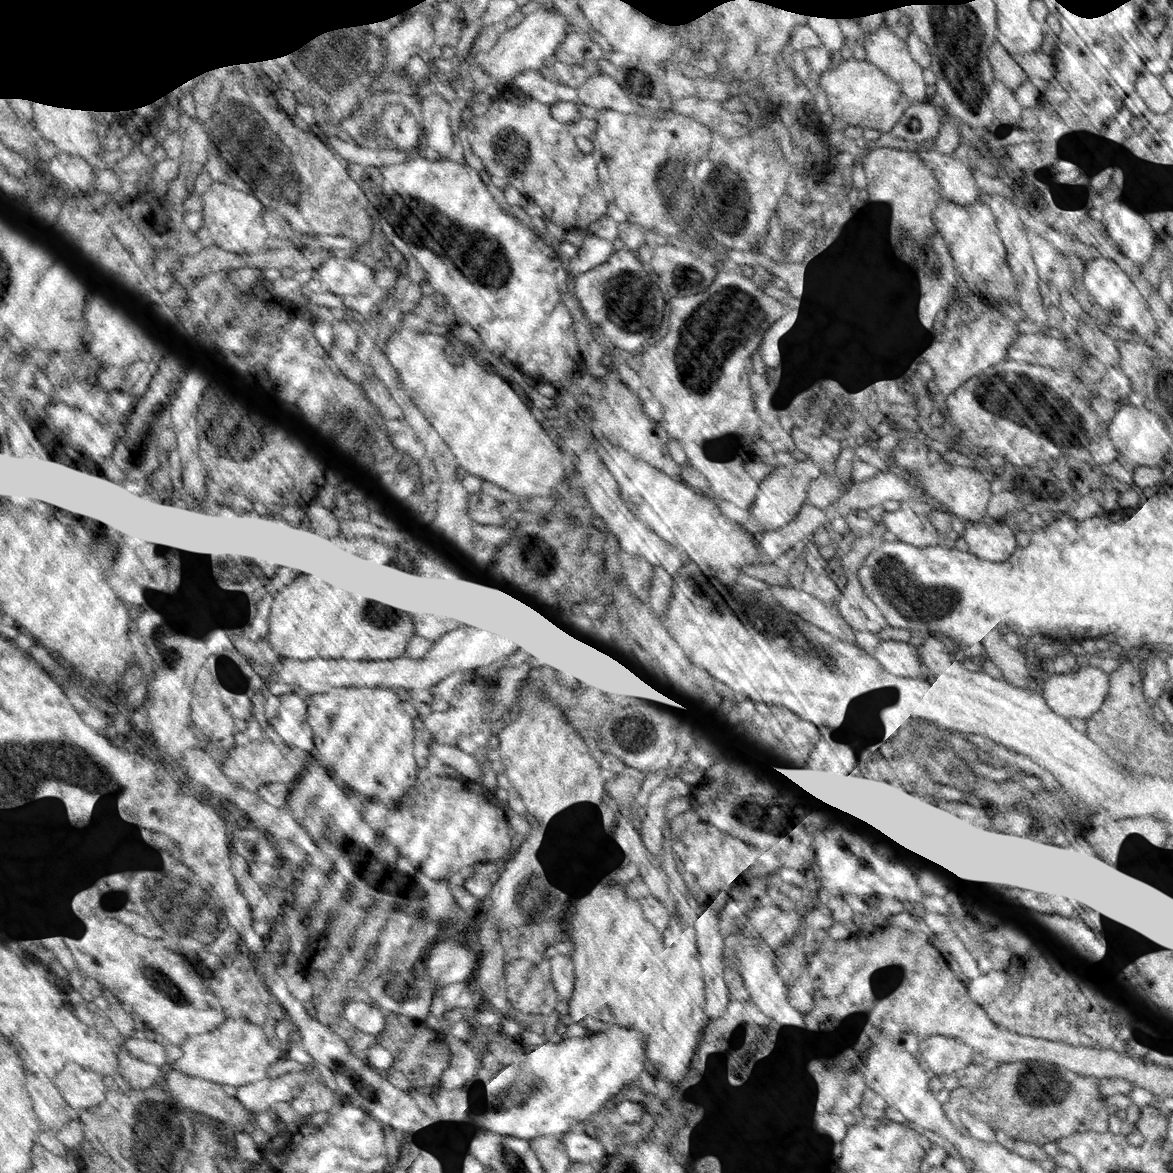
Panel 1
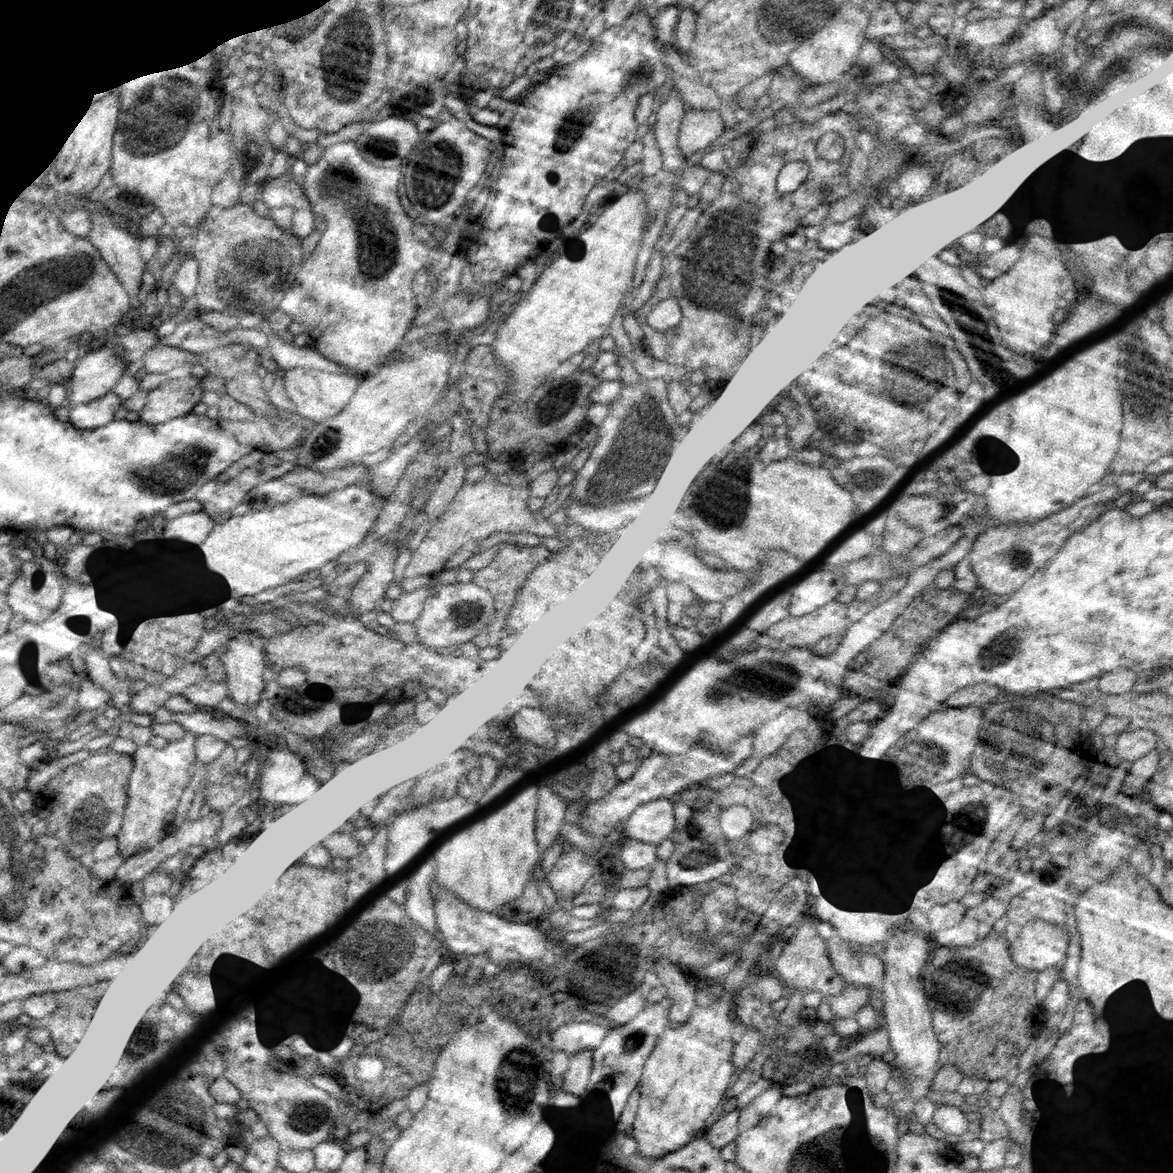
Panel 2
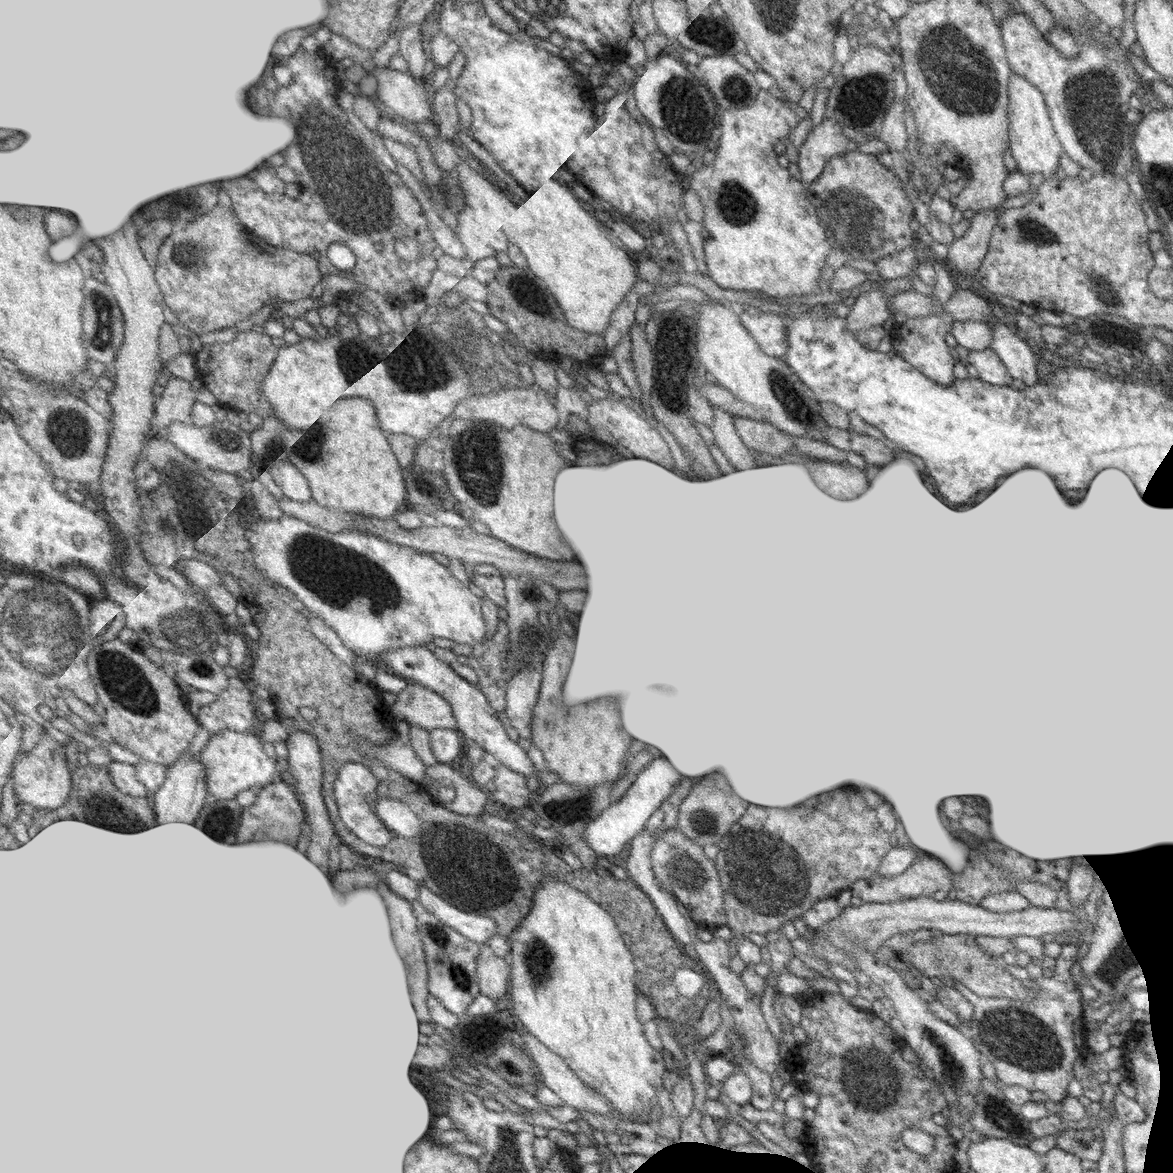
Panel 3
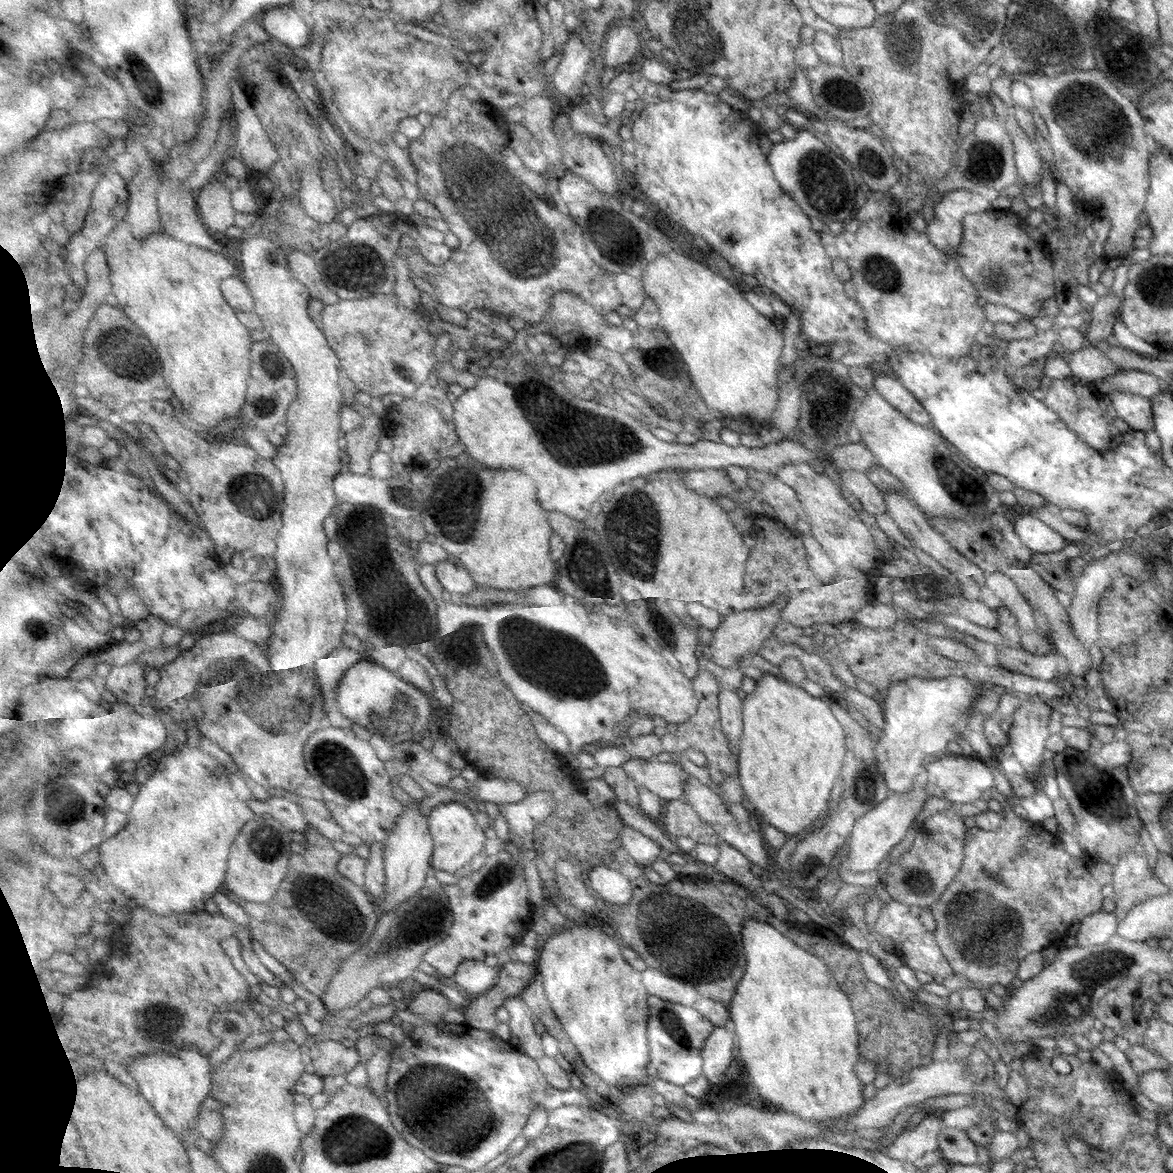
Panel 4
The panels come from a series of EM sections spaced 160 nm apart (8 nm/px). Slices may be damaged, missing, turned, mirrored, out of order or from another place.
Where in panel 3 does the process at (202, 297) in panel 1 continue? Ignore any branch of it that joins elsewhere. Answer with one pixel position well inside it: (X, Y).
(349, 198)

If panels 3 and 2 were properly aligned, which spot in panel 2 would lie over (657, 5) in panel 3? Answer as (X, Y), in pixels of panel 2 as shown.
(440, 40)

